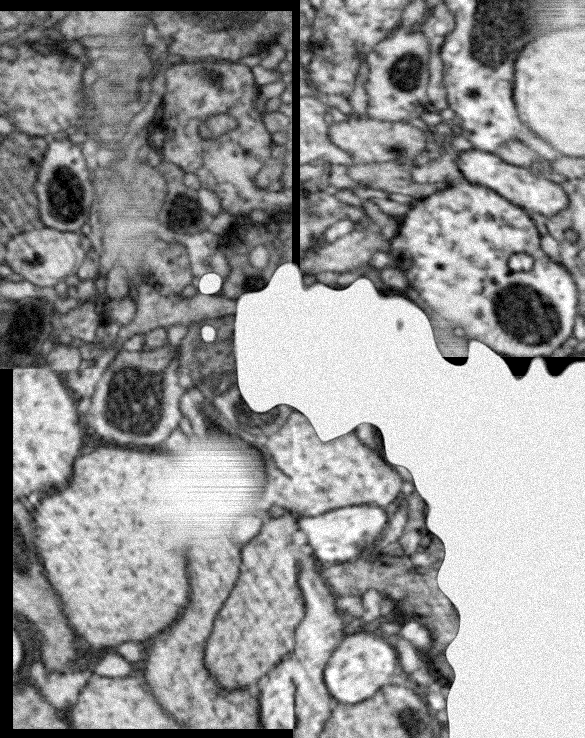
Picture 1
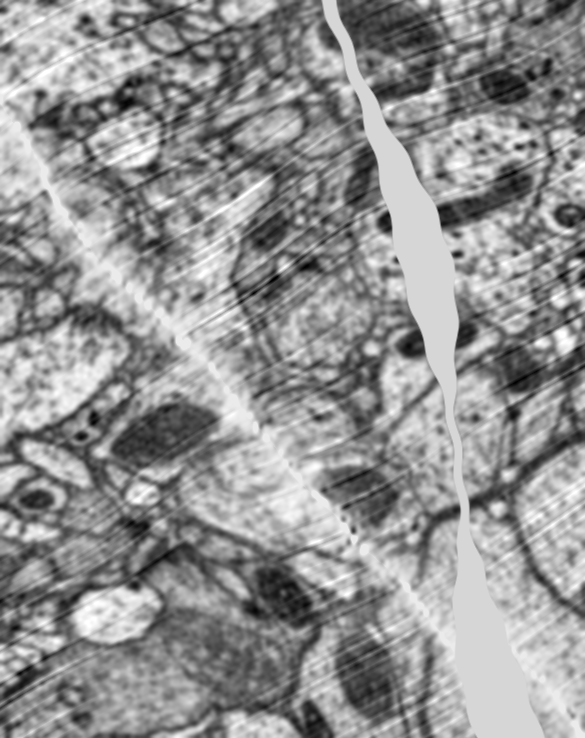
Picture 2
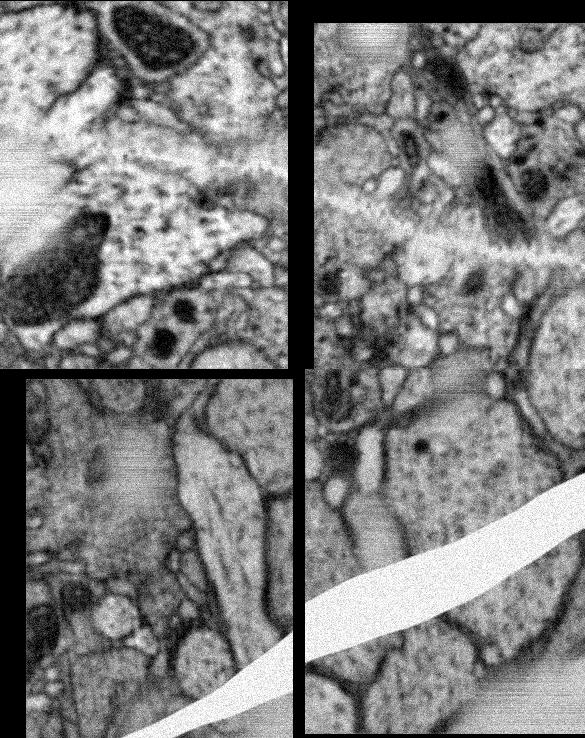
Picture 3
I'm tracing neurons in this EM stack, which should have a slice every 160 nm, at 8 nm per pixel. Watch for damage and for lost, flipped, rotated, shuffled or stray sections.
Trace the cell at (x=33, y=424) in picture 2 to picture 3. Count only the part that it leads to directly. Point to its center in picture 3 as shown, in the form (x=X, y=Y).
(x=122, y=227)

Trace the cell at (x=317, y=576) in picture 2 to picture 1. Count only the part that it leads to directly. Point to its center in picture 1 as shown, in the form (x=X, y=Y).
(x=338, y=536)

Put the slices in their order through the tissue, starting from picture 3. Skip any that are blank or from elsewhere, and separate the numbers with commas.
3, 1, 2

